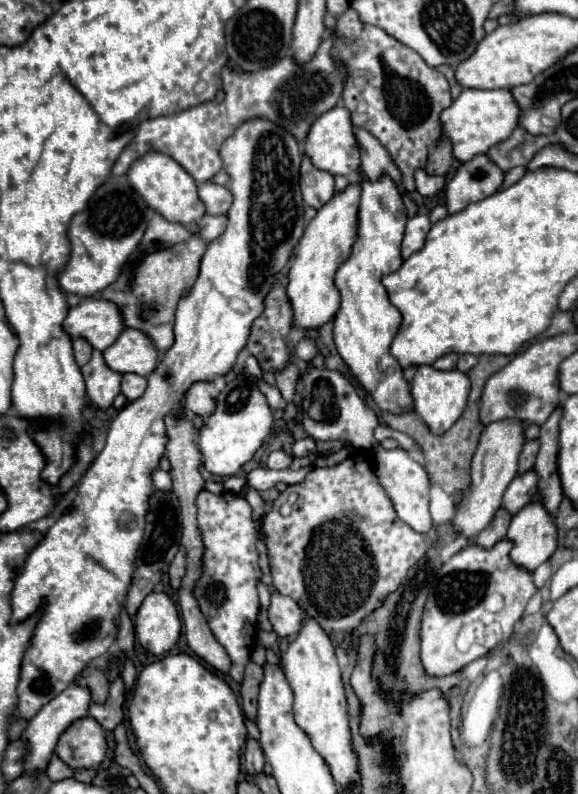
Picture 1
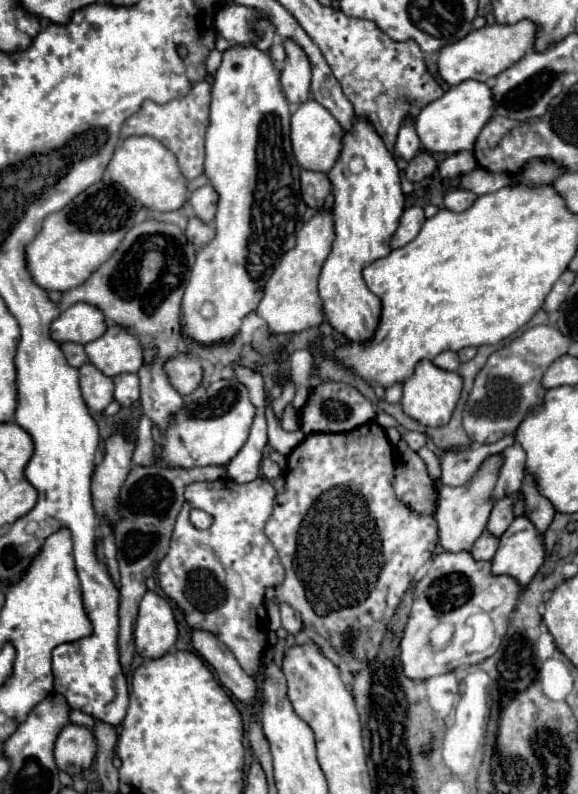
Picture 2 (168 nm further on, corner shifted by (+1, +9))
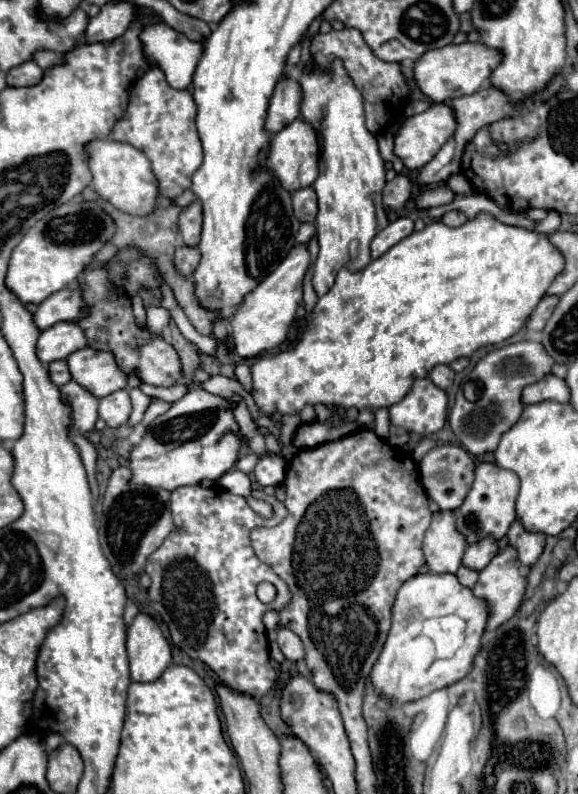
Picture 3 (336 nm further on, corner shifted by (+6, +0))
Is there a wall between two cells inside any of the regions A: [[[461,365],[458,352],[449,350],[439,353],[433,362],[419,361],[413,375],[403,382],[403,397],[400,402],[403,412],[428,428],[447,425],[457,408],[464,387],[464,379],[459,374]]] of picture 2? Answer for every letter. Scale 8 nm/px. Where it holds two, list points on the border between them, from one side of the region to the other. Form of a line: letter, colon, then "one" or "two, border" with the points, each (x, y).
A: two, border (432, 362), (441, 368), (458, 371)

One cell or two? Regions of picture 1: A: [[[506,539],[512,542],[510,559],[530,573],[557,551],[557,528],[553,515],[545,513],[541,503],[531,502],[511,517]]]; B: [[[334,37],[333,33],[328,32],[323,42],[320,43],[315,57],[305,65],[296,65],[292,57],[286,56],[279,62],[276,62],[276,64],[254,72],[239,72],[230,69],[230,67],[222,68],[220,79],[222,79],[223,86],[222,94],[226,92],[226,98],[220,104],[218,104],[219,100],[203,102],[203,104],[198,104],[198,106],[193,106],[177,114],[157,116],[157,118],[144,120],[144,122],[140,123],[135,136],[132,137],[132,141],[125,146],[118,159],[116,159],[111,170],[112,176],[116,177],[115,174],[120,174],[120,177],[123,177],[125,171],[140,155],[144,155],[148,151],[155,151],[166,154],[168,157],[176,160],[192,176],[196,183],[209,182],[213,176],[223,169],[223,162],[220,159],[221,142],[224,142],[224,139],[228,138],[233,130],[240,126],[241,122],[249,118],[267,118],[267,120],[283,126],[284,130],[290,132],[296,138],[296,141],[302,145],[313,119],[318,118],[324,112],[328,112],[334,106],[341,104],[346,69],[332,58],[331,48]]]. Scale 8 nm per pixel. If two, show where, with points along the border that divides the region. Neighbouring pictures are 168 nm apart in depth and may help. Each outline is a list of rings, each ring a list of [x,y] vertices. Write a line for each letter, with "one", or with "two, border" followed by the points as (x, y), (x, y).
A: one
B: one

